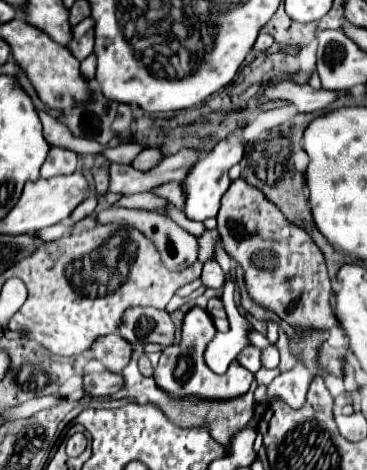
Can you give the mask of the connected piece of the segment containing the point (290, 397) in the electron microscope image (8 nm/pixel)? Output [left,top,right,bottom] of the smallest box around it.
[269,363,311,407]

